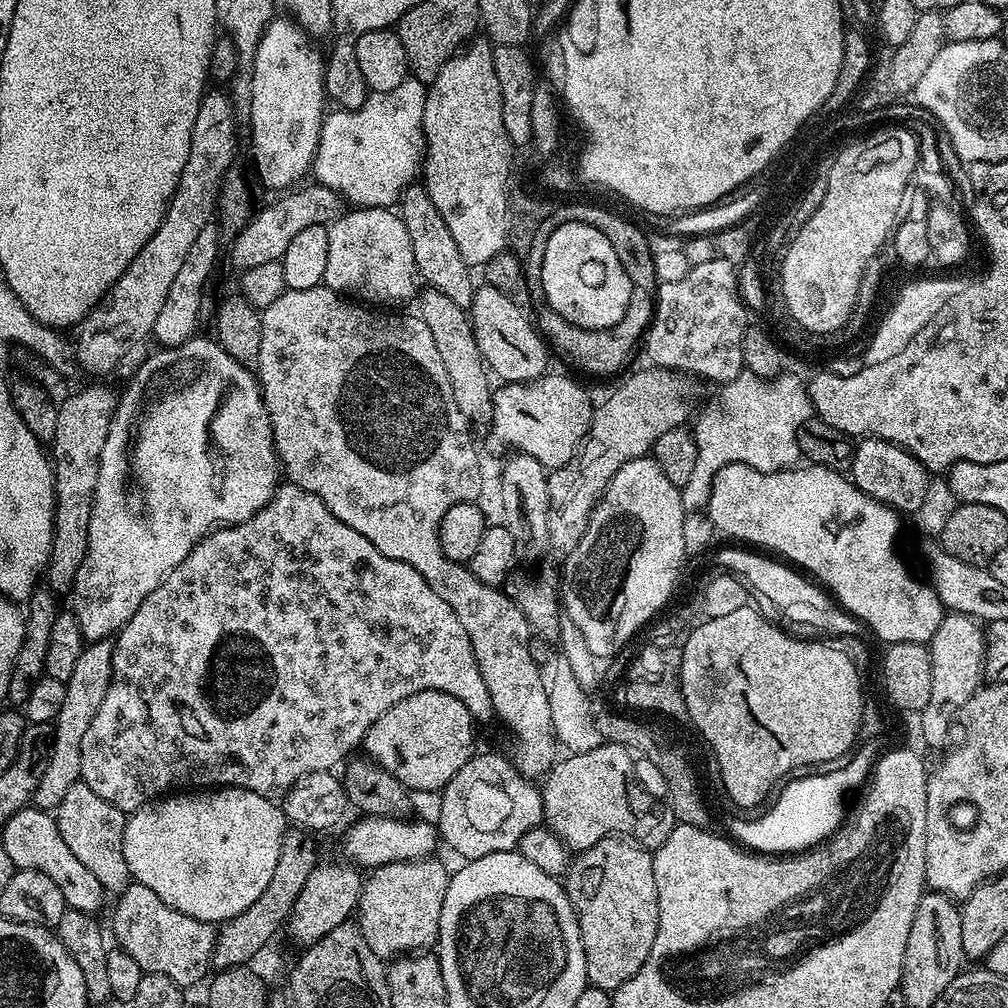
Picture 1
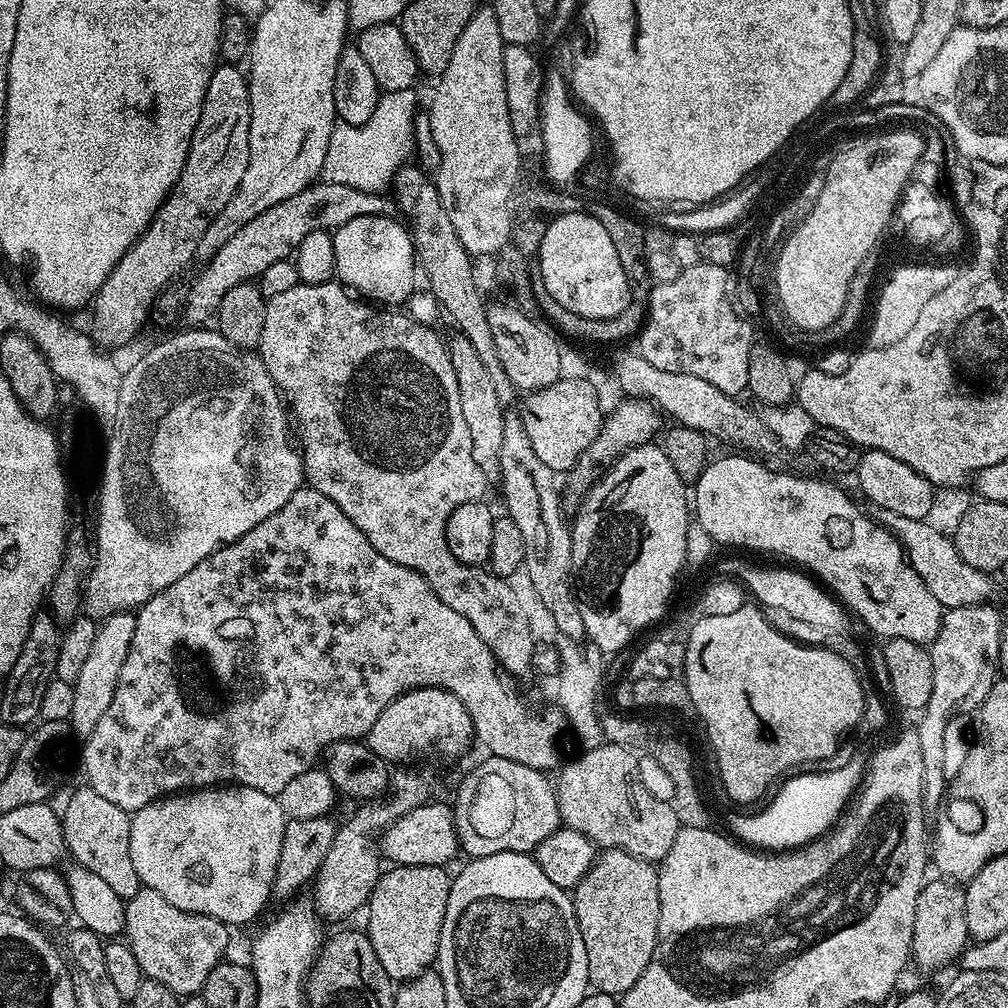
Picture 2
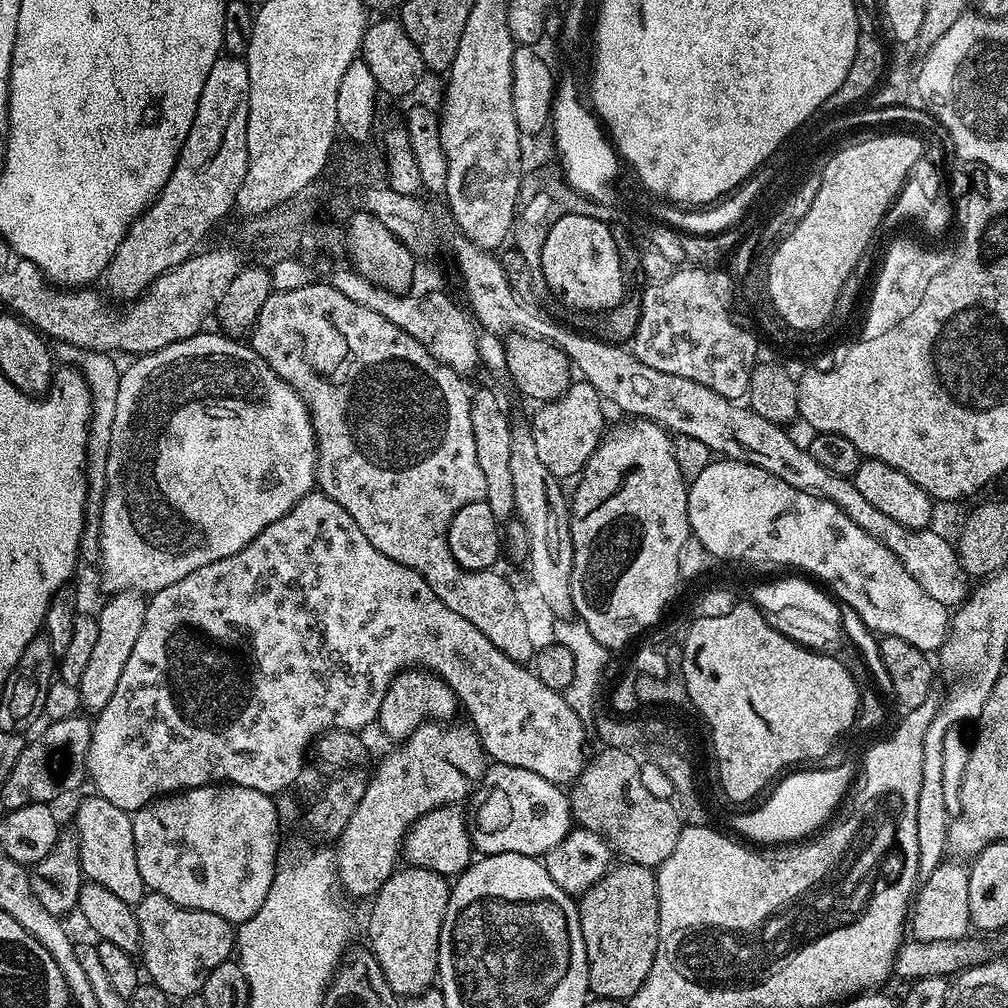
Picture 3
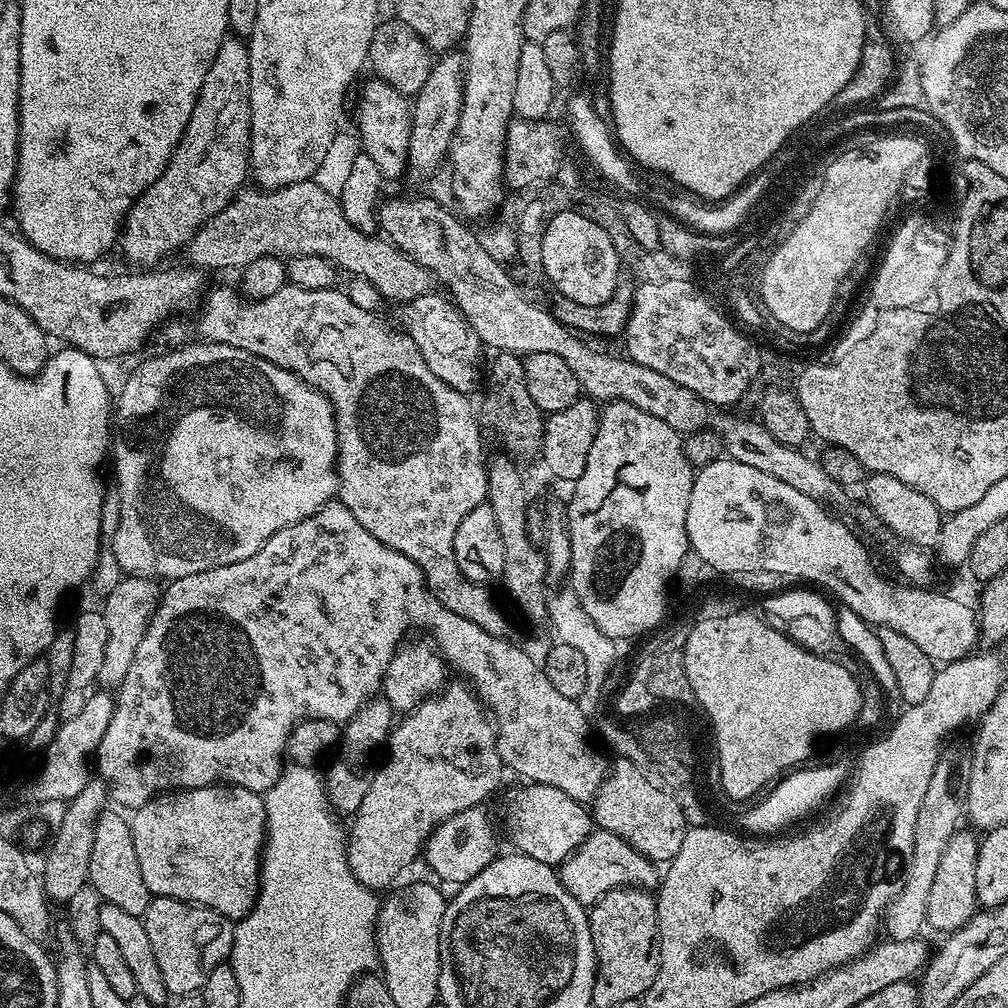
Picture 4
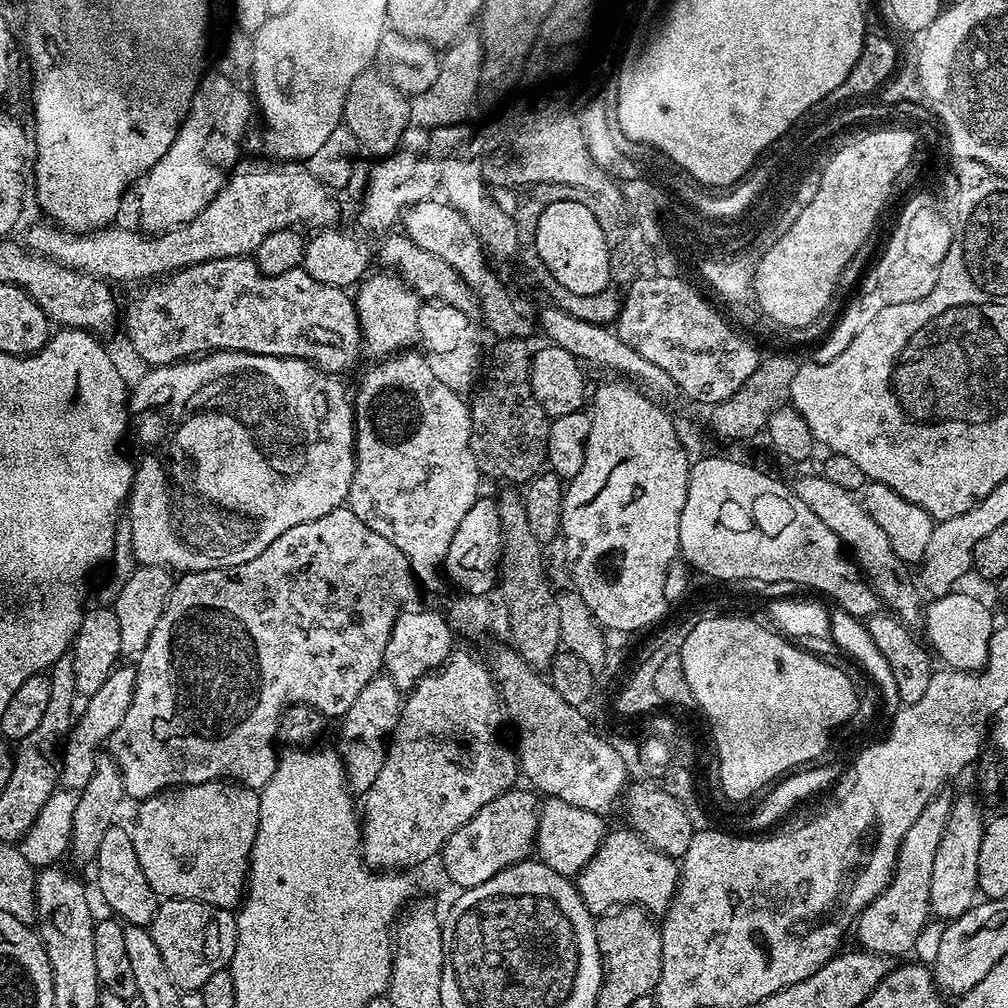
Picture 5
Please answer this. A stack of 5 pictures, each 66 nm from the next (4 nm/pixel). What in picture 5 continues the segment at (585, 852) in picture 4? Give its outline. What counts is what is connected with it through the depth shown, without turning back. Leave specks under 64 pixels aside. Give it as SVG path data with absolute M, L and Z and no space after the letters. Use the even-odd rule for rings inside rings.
M621 826L605 835L594 858L586 862L574 883L589 912L599 918L625 904L635 904L649 914L663 914L667 912L672 896L676 893L679 879L680 866L673 857L650 846L631 828Z

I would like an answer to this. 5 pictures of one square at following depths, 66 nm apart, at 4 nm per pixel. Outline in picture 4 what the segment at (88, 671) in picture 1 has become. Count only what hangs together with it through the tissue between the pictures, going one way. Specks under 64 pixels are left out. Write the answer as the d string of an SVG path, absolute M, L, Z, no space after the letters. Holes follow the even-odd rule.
M125 575L114 590L102 600L102 611L106 618L106 655L102 658L102 668L98 677L101 685L119 686L124 681L126 670L130 670L130 662L134 662L134 653L138 651L138 645L146 634L152 615L160 604L161 595L161 585L153 577Z

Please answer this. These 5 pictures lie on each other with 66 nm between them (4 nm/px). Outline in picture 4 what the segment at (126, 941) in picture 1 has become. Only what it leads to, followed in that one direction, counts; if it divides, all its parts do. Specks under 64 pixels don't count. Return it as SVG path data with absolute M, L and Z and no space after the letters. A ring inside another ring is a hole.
M153 896L142 919L154 958L158 958L158 970L162 970L162 982L166 982L166 990L173 997L199 993L206 978L210 978L210 970L225 963L232 955L236 924L218 914L218 910L210 910L201 904L187 904L169 896Z

